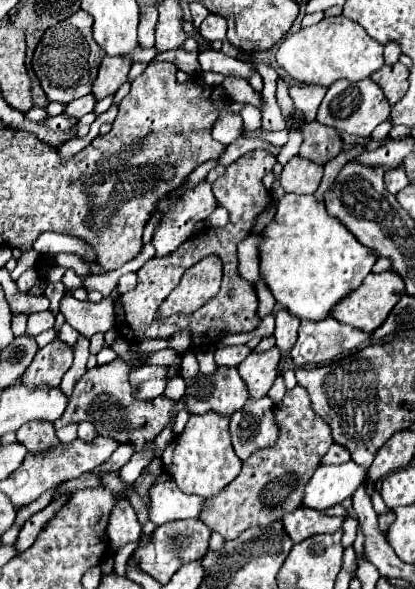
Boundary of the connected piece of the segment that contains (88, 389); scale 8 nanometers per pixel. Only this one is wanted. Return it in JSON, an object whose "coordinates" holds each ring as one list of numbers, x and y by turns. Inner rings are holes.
{"coordinates":[[111,361,105,365,97,365,89,369,73,387,73,395,69,397,67,411,61,419,53,421,55,429,61,429,69,423,89,421,97,427,99,435,109,435,119,443,133,443,135,451,143,447,145,441,153,441,155,435,169,423,169,409,173,401,165,397,157,397,151,401,133,399,133,387,129,385,129,365,125,361]]}

